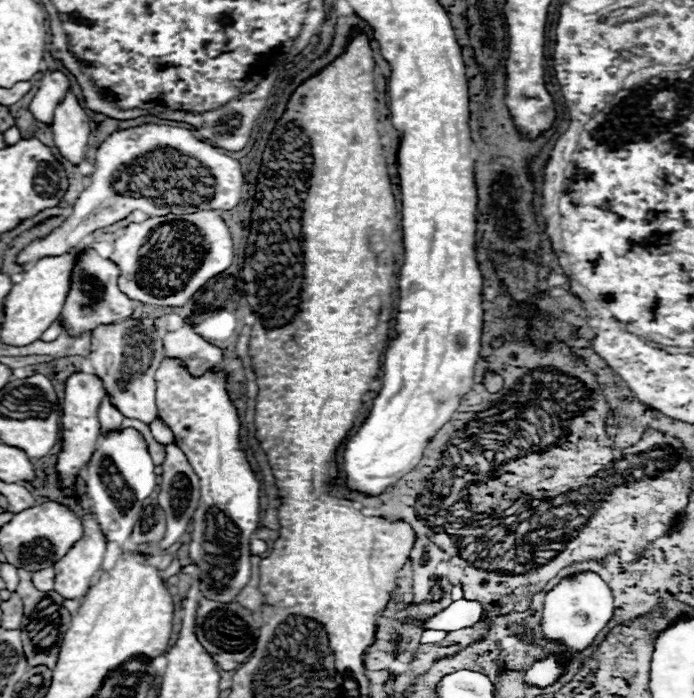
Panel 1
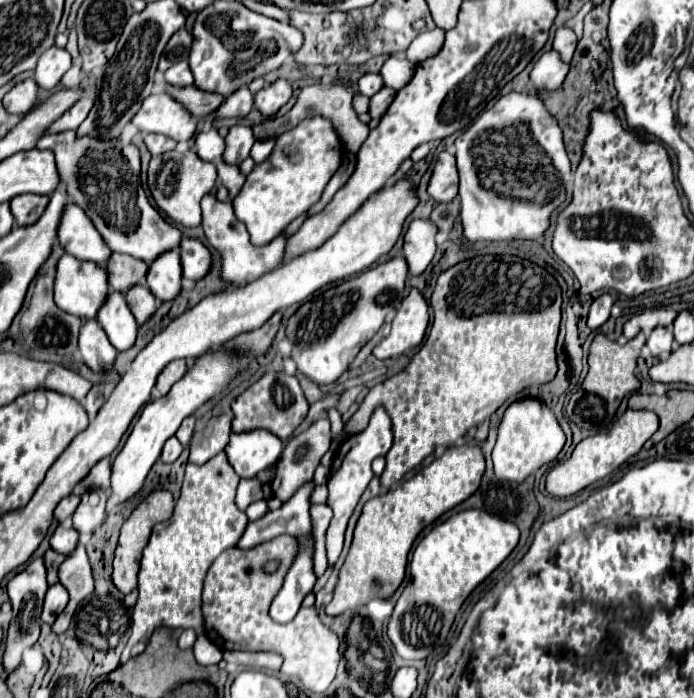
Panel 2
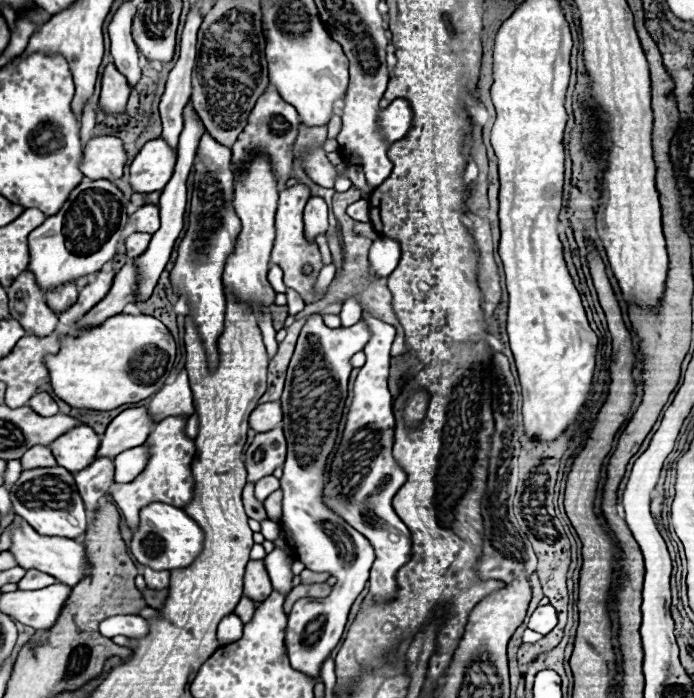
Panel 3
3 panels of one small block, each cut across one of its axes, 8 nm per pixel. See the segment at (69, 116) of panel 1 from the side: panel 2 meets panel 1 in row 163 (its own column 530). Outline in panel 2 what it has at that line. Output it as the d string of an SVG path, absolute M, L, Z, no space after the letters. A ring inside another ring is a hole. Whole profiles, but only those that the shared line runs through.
M548 50L534 64L530 80L538 90L556 90L564 82L568 68L570 66L560 60L560 54L556 50Z

